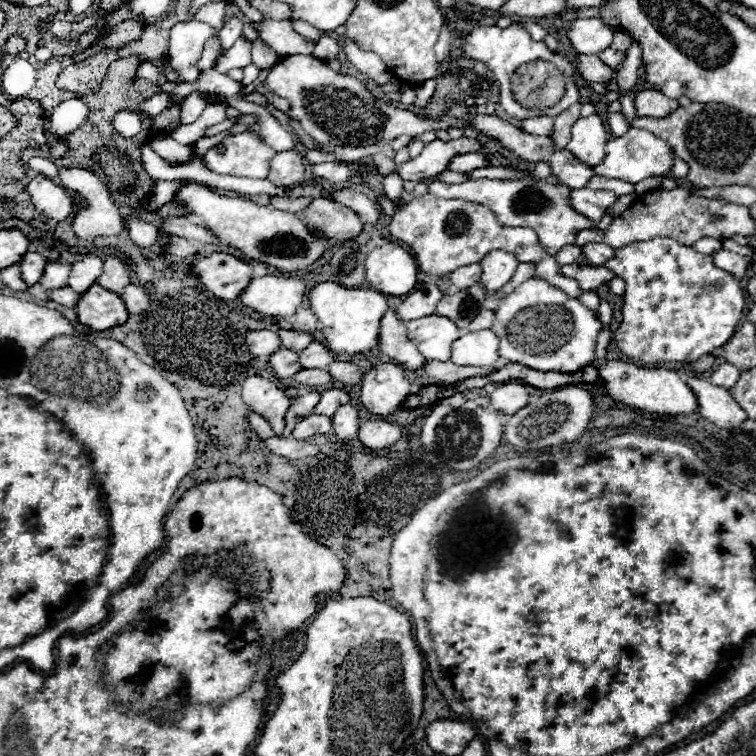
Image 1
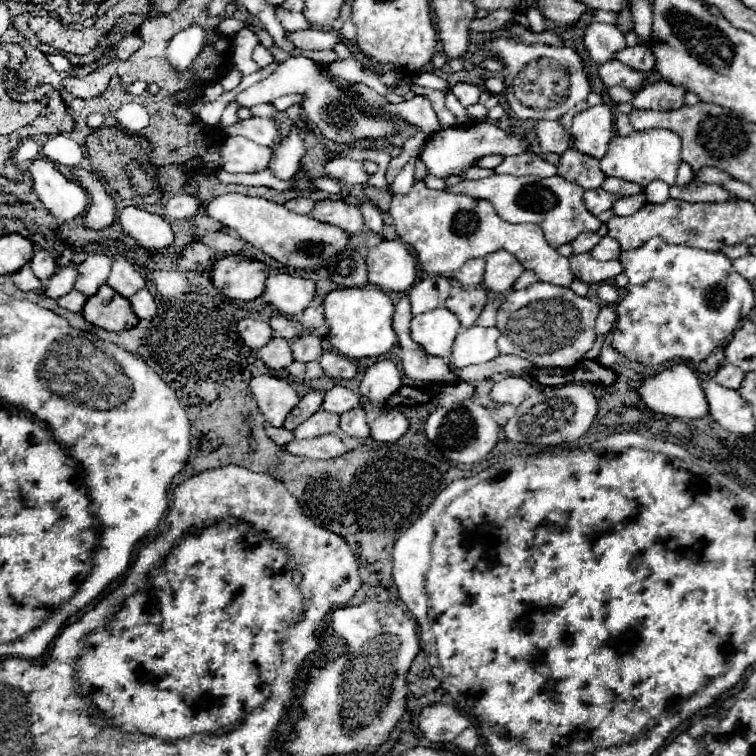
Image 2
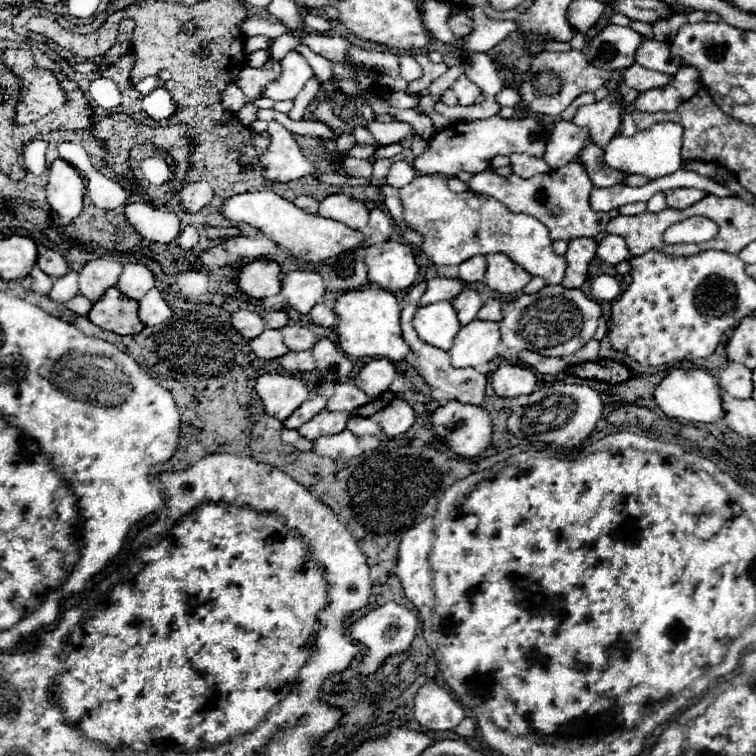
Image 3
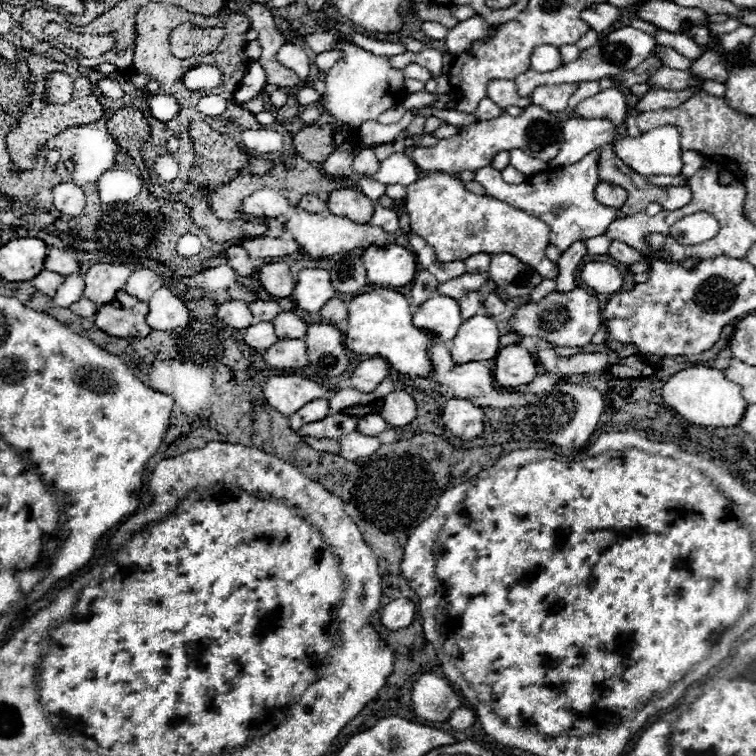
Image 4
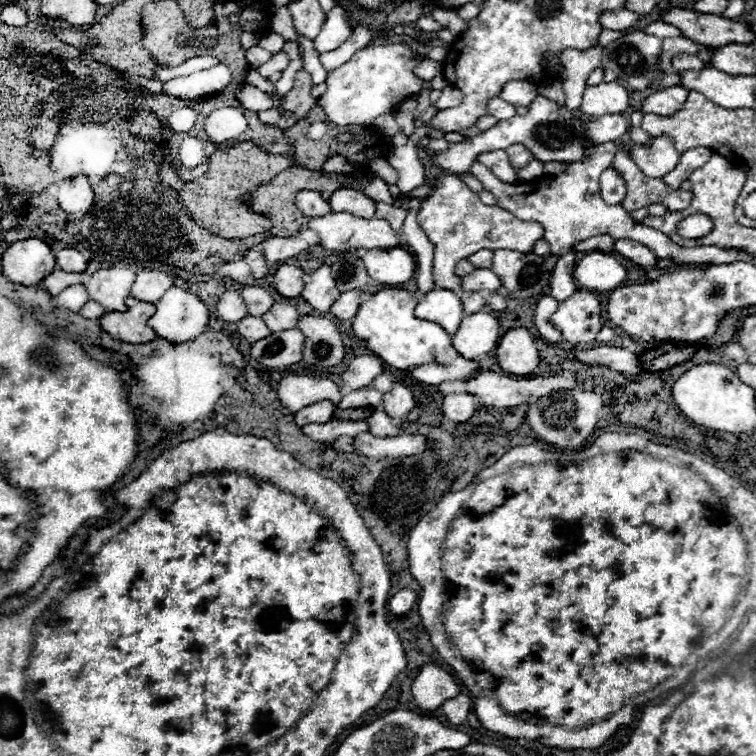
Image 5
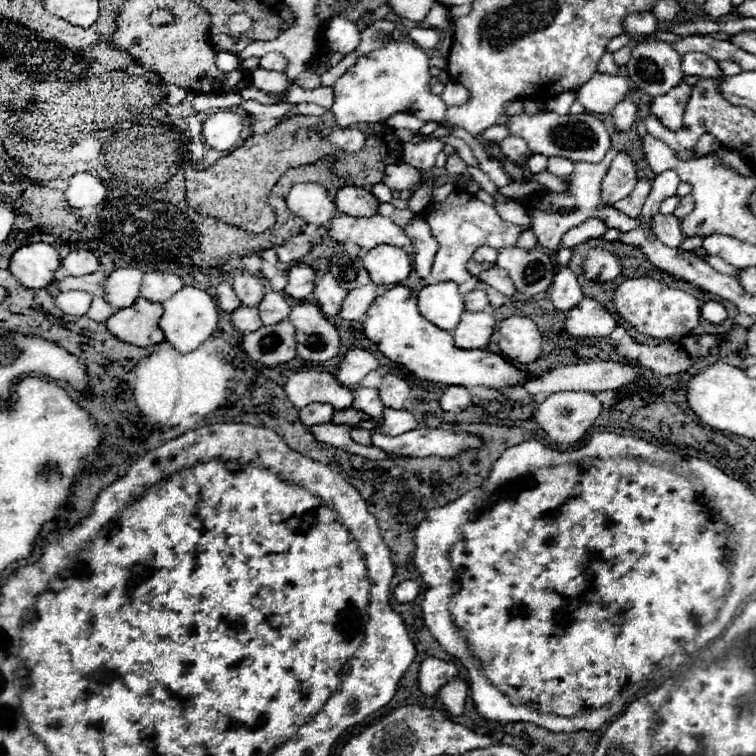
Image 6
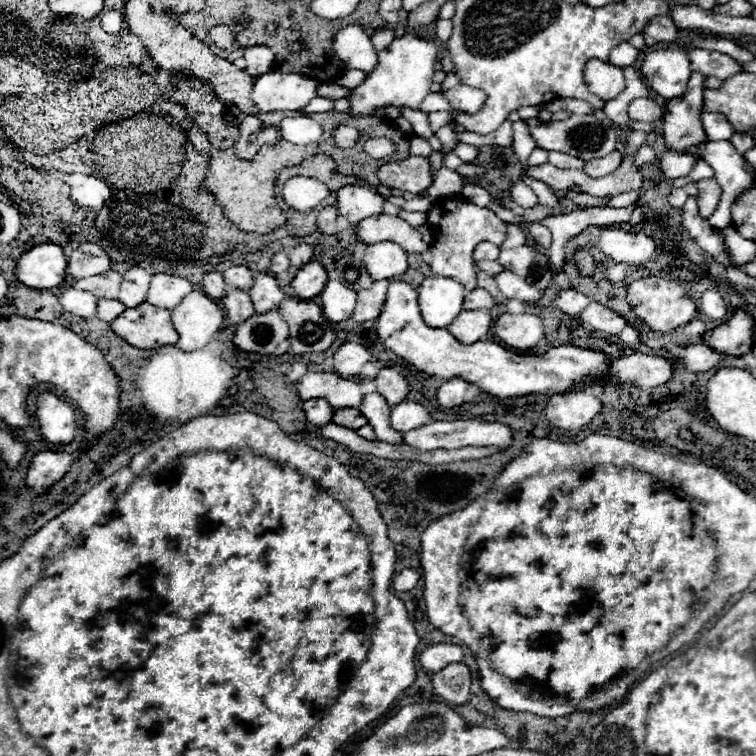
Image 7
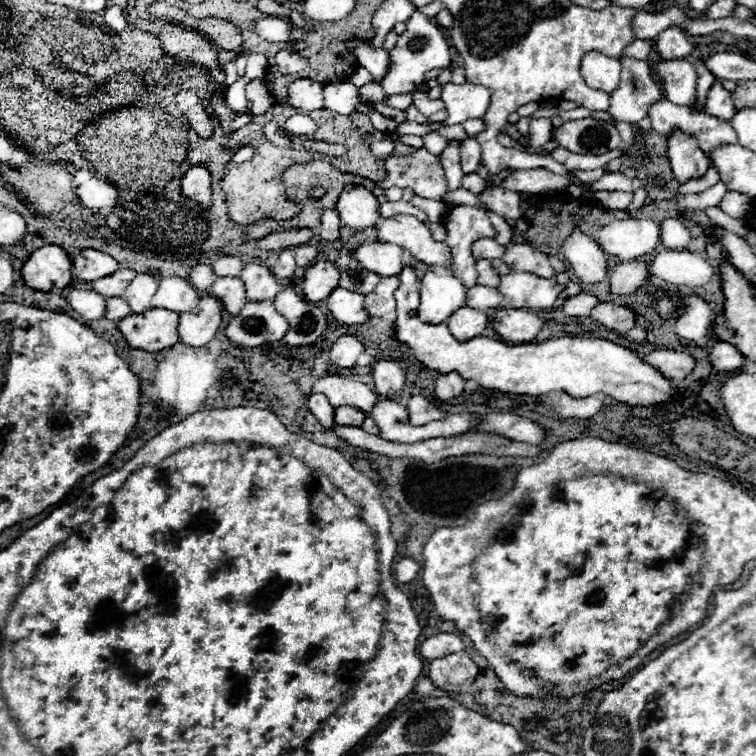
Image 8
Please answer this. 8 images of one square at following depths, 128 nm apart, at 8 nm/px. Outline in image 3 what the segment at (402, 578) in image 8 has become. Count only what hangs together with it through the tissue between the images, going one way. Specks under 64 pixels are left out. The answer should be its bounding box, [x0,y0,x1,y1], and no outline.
[350,602,418,676]

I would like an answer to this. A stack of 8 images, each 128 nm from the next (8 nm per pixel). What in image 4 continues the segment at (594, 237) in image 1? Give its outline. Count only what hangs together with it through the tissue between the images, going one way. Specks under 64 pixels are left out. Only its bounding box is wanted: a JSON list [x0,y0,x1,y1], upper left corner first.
[556,242,586,292]

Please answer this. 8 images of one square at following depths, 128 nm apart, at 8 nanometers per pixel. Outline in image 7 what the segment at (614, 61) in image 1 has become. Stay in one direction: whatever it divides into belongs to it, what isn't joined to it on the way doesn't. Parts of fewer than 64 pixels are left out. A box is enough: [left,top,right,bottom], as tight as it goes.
[688,50,744,80]

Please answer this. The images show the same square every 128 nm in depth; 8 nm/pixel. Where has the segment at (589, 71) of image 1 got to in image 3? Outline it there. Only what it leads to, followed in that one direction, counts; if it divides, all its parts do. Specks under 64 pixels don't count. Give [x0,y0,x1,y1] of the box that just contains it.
[624,66,672,90]

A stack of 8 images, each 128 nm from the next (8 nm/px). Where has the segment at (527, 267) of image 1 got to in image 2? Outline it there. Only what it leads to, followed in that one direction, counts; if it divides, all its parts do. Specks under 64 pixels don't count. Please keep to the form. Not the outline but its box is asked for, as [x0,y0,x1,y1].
[512,270,538,290]

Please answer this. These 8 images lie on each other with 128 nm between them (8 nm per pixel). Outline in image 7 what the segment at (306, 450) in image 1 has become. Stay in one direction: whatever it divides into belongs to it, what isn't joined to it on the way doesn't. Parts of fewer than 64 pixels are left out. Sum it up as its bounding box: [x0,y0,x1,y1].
[404,420,514,450]

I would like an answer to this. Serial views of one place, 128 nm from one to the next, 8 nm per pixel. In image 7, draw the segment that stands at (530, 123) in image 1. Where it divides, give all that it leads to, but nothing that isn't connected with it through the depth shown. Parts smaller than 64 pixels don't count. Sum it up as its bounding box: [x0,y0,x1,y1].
[630,98,666,122]

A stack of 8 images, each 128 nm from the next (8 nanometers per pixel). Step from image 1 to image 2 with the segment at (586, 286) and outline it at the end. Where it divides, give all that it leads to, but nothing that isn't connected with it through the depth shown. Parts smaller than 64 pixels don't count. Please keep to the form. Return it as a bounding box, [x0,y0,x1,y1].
[572,256,624,282]

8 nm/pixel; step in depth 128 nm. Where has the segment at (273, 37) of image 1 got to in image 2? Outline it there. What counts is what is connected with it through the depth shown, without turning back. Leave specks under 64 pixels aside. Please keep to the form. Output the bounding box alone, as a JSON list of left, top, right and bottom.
[288,30,340,50]

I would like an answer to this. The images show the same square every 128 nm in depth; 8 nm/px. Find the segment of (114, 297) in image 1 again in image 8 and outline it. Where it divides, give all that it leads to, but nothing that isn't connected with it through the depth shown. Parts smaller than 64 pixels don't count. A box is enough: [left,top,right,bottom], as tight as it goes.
[118,310,180,352]

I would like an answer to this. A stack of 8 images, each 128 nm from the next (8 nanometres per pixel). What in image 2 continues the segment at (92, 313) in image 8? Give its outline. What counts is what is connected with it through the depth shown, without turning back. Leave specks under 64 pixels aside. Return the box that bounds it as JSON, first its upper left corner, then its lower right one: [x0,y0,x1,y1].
[46,268,78,300]

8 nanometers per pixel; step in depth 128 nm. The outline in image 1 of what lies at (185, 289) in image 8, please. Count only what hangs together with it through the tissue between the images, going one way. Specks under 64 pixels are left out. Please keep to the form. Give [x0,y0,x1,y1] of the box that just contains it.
[96,258,130,294]

